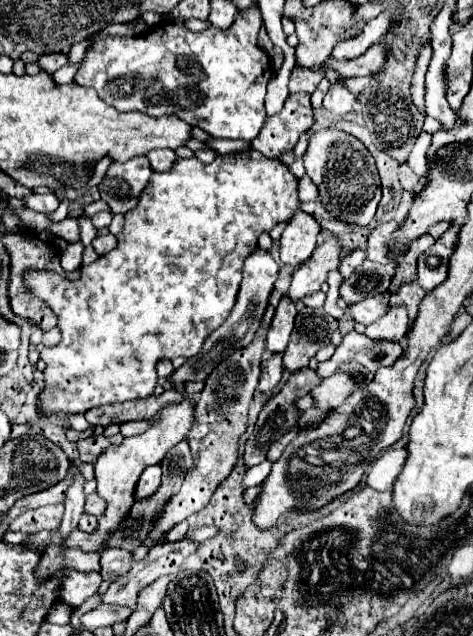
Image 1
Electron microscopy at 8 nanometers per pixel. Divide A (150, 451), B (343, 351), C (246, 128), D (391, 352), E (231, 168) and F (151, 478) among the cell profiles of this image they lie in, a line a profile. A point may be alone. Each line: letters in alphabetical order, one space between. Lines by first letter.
A
B D
C
E
F

